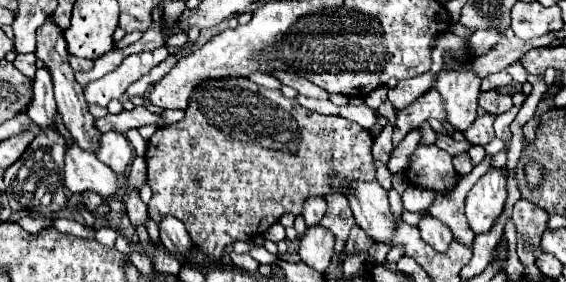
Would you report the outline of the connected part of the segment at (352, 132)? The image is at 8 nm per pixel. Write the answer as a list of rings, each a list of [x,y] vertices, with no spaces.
[[[220,78],[220,80],[208,80],[196,92],[190,96],[190,104],[186,108],[184,120],[168,126],[168,128],[158,128],[154,136],[148,140],[148,150],[146,150],[146,164],[148,164],[148,186],[152,188],[152,200],[148,202],[148,216],[160,224],[164,216],[176,216],[184,222],[188,228],[194,244],[210,258],[210,260],[222,260],[224,250],[228,244],[234,240],[248,240],[252,236],[264,234],[274,222],[280,220],[282,214],[292,212],[292,214],[302,214],[304,202],[312,196],[326,198],[332,192],[348,192],[352,182],[358,180],[374,180],[376,178],[376,166],[374,166],[374,156],[372,156],[372,134],[370,130],[362,128],[358,122],[346,120],[342,116],[324,116],[310,112],[302,108],[296,100],[288,100],[282,96],[280,90],[268,90],[262,88],[248,78]]]

